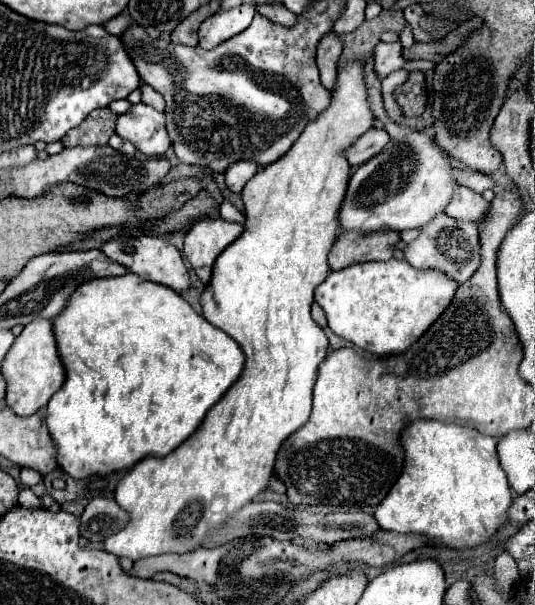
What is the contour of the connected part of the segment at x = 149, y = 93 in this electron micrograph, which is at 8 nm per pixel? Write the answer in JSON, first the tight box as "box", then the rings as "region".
{"box":[141,85,165,111],"region":[[[143,85],[141,87],[141,93],[143,93],[143,103],[147,103],[147,105],[151,105],[151,107],[155,107],[157,111],[165,111],[165,99],[153,89],[153,87],[149,87],[149,85]]]}

